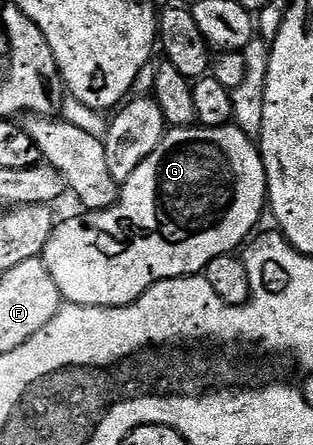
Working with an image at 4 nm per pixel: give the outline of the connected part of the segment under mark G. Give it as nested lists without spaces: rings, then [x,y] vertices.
[[[233,123],[205,129],[202,127],[171,127],[166,130],[163,138],[157,145],[157,149],[144,159],[126,182],[121,185],[118,204],[110,206],[105,210],[95,212],[80,212],[80,217],[67,217],[54,226],[52,234],[49,235],[48,243],[43,249],[42,259],[45,267],[49,267],[49,275],[53,275],[53,283],[61,291],[64,302],[72,305],[88,305],[89,307],[121,307],[122,305],[132,305],[149,286],[156,281],[168,281],[178,277],[193,277],[202,274],[213,259],[217,259],[226,253],[235,253],[238,245],[242,246],[260,228],[259,220],[268,208],[267,200],[267,176],[263,166],[263,156],[259,153],[258,144],[245,135]]]

